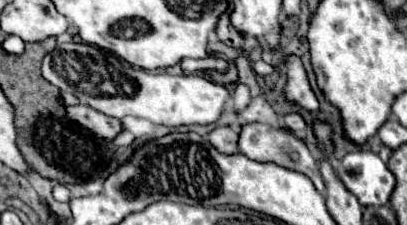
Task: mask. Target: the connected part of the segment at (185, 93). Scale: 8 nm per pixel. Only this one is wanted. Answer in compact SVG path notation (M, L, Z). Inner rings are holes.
M57 43L51 53L45 55L43 77L59 87L61 91L73 93L81 103L103 111L109 117L141 117L151 123L161 123L169 127L177 125L209 125L215 123L225 109L229 97L223 85L211 83L203 75L169 75L169 73L151 73L137 69L109 53L109 75L107 75L107 57L105 53L87 43Z

